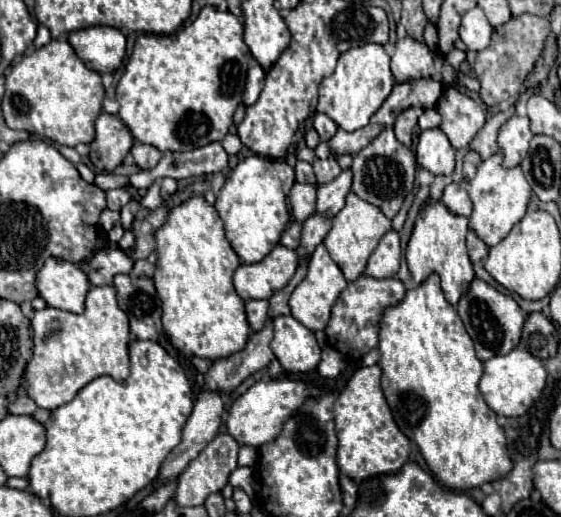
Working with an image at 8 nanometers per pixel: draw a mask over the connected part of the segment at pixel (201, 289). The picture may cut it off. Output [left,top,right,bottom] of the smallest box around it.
[155,196,251,360]

